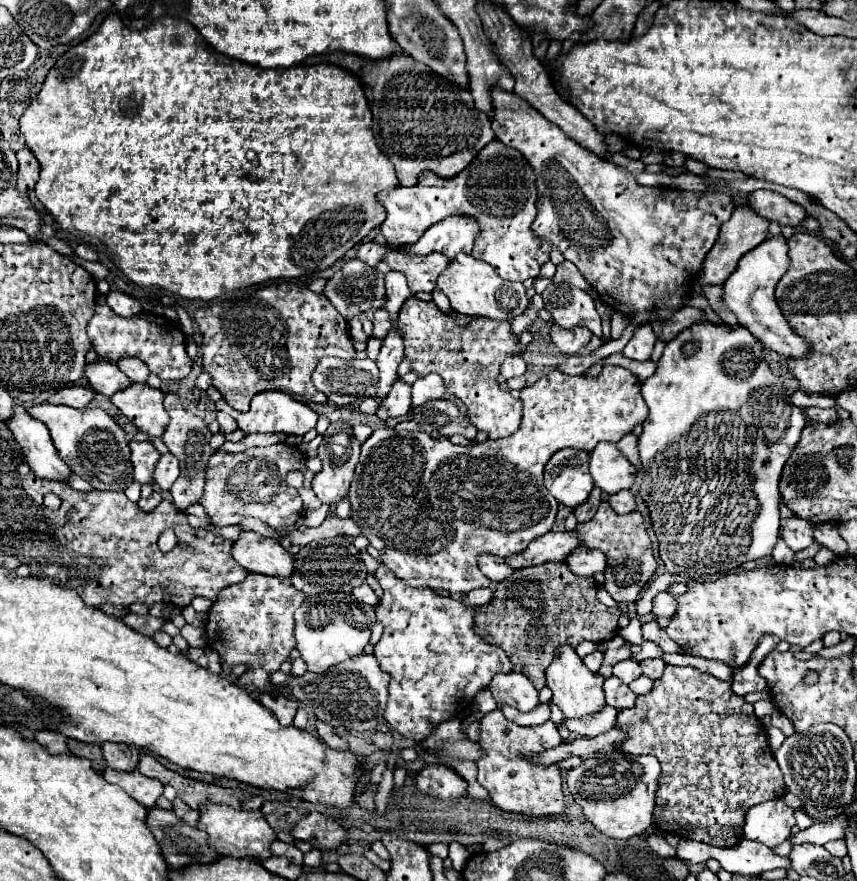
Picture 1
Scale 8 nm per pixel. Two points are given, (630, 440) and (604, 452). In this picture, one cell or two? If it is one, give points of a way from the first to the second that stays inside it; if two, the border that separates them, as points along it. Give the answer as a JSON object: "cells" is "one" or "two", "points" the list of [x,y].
{"cells":"two","points":[[615,444],[616,447],[622,452],[622,454],[628,459],[628,461],[630,461],[630,463],[636,468],[636,471]]}

